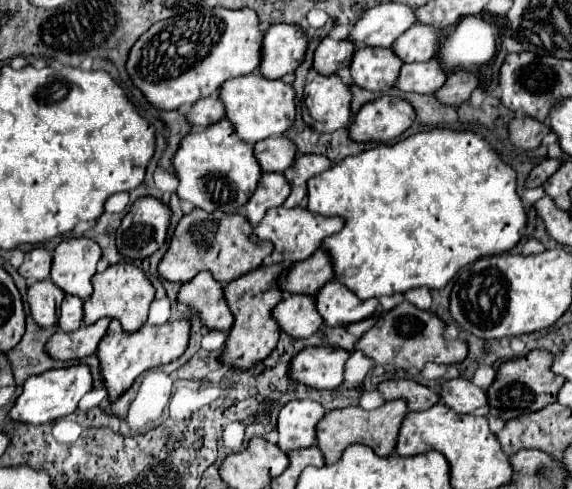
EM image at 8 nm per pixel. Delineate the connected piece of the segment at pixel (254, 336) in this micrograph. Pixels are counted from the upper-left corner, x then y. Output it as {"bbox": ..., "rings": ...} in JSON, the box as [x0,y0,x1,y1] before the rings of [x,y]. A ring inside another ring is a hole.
{"bbox":[219,264,283,370],"rings":[[[273,264],[269,268],[257,268],[223,286],[227,306],[235,318],[229,330],[227,342],[223,346],[223,352],[219,354],[219,360],[225,366],[237,368],[237,370],[249,370],[261,360],[265,360],[277,346],[279,326],[273,320],[271,310],[283,298],[283,294],[277,290],[277,276],[281,274],[281,270],[283,270],[283,264]]]}

